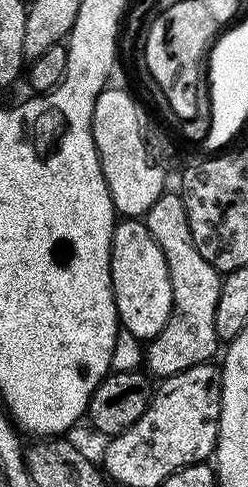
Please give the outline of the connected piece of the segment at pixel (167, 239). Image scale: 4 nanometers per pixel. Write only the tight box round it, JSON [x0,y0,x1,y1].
[145,191,223,379]

